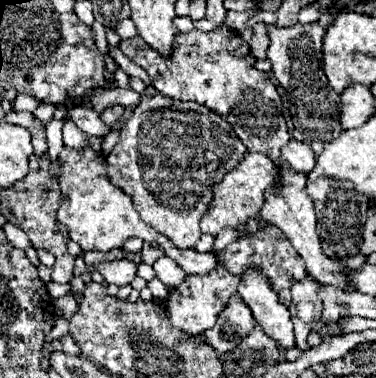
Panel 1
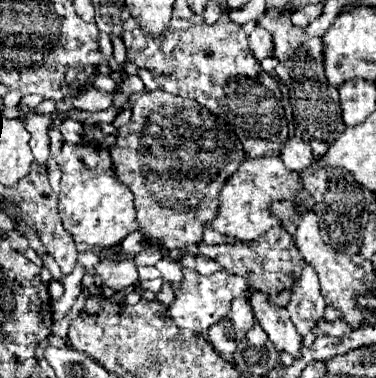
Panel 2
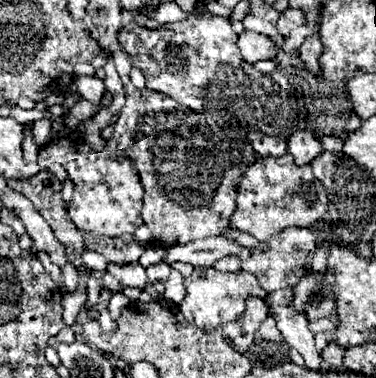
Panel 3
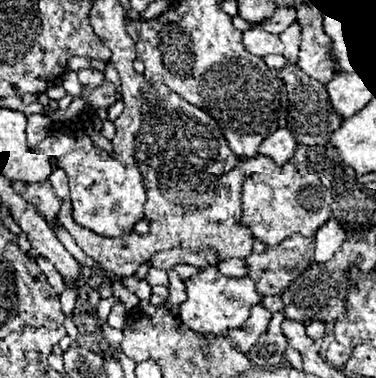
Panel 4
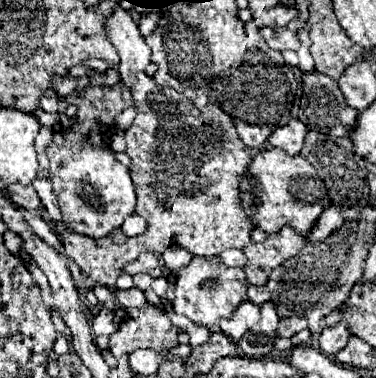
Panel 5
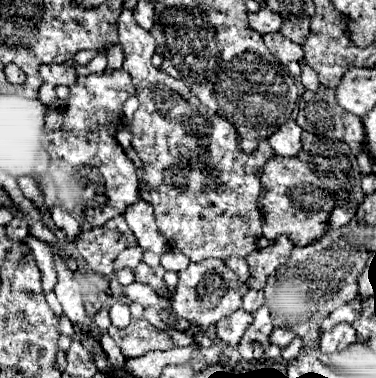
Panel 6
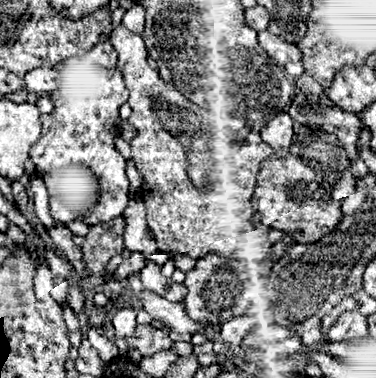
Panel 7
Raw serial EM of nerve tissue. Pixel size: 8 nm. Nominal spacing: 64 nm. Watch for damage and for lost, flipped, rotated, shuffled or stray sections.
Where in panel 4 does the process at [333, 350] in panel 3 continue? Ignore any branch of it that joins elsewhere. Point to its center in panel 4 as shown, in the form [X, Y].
[336, 356]

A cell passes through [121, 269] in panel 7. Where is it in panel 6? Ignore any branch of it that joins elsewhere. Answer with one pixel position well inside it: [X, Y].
[131, 258]

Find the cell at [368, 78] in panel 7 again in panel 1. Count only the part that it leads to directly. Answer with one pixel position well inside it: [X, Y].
[358, 104]

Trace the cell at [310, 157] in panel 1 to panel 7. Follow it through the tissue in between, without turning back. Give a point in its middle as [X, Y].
[280, 133]

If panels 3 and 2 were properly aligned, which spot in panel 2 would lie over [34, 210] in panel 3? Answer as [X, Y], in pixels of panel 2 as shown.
[24, 213]

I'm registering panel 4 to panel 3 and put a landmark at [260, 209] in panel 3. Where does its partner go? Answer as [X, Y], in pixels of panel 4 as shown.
[260, 214]

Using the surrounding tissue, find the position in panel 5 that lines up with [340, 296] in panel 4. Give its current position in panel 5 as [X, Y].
[332, 287]

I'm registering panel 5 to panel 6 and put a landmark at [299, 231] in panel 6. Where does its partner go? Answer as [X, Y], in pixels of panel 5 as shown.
[301, 224]

